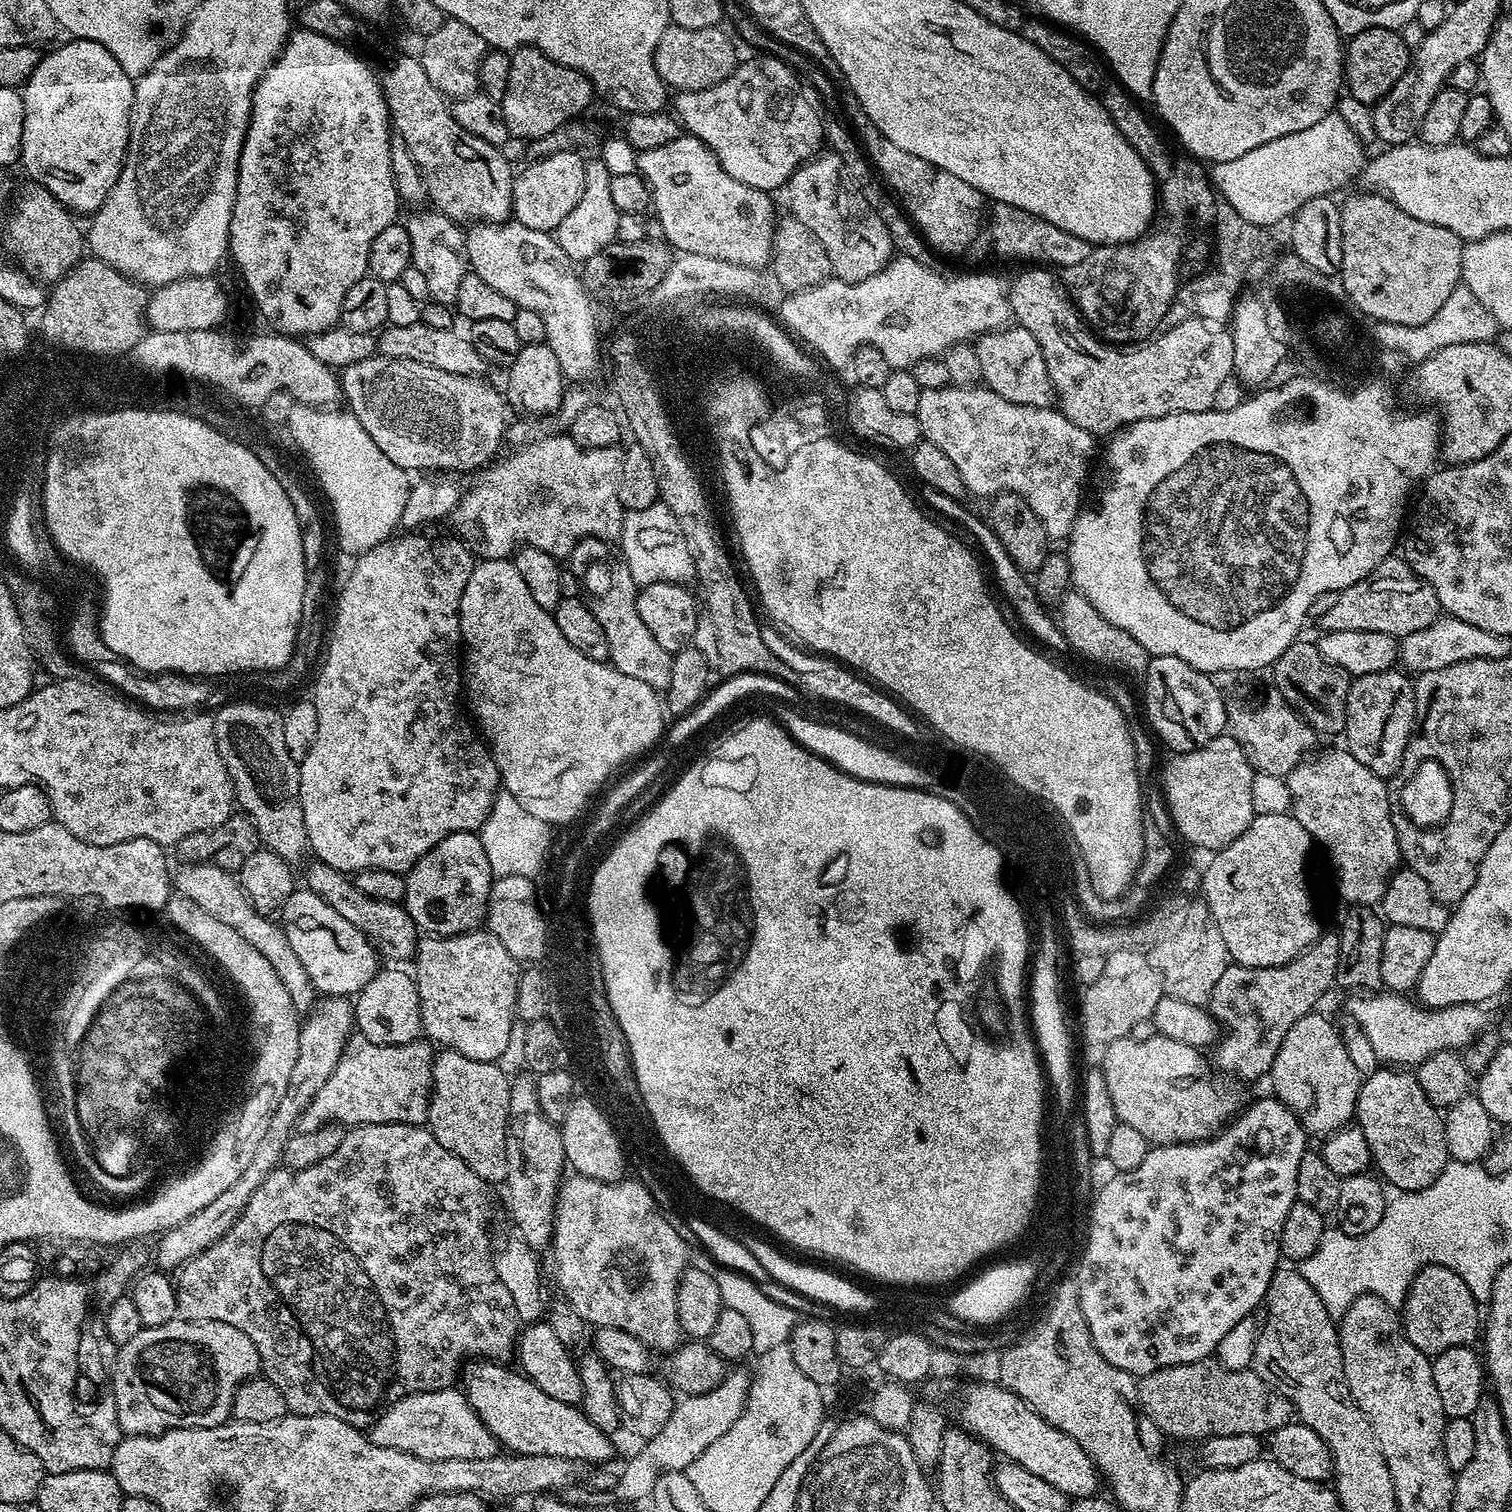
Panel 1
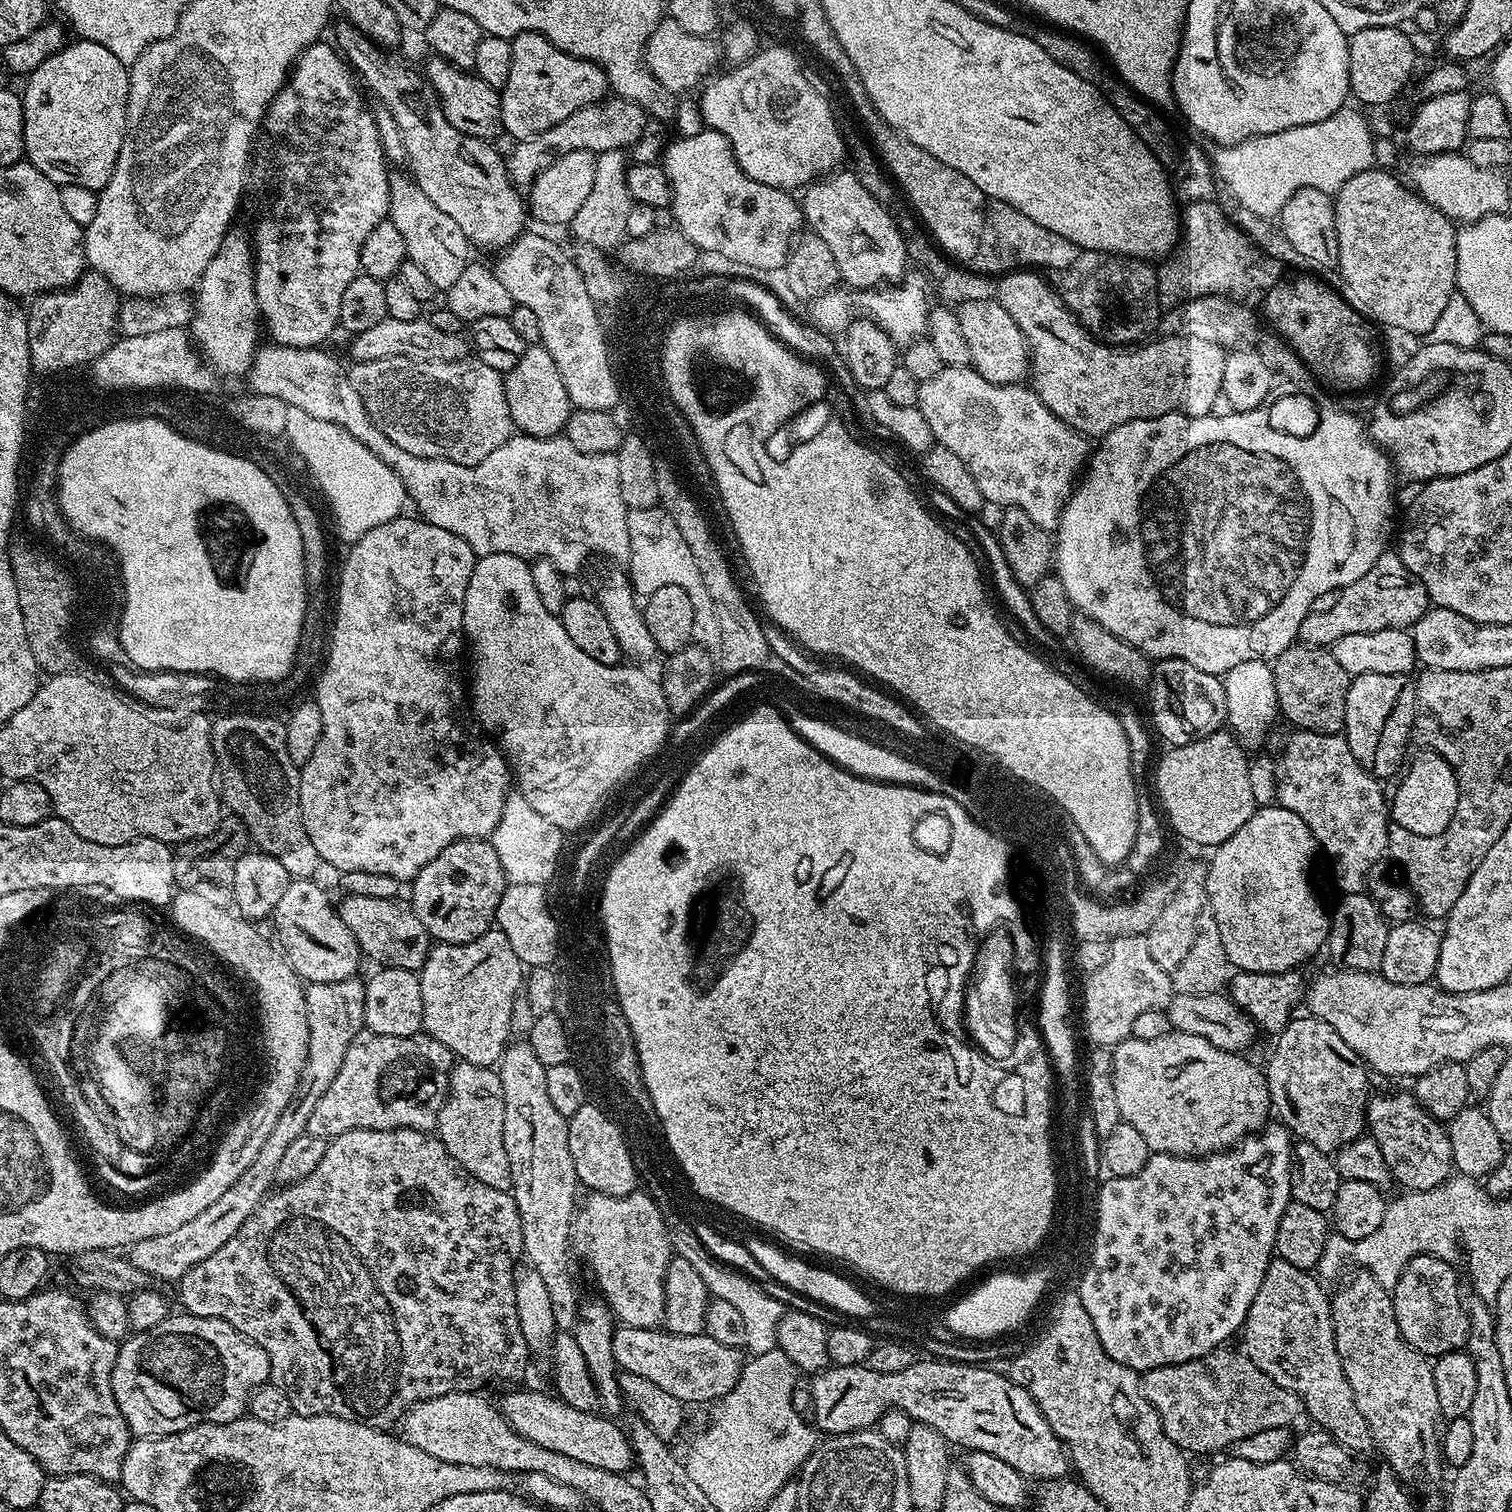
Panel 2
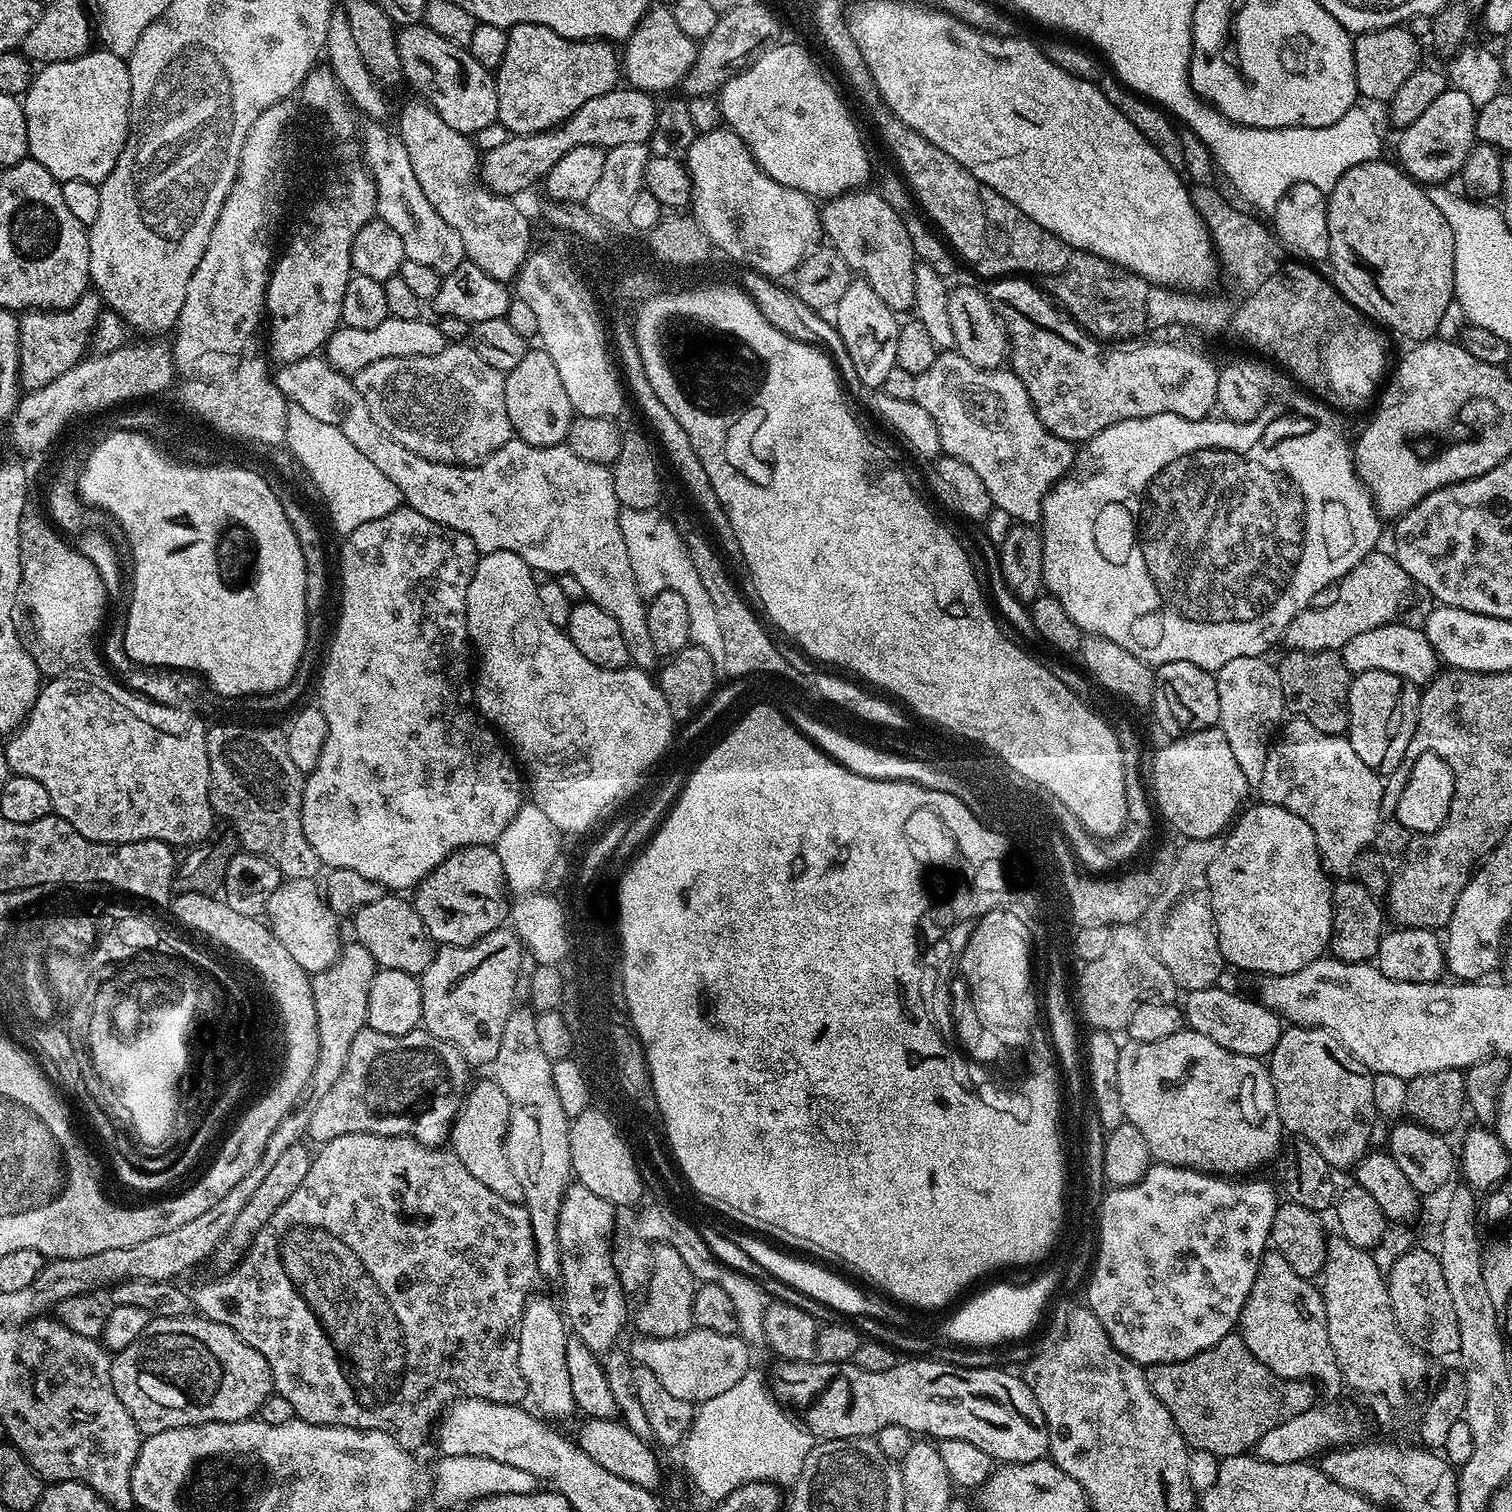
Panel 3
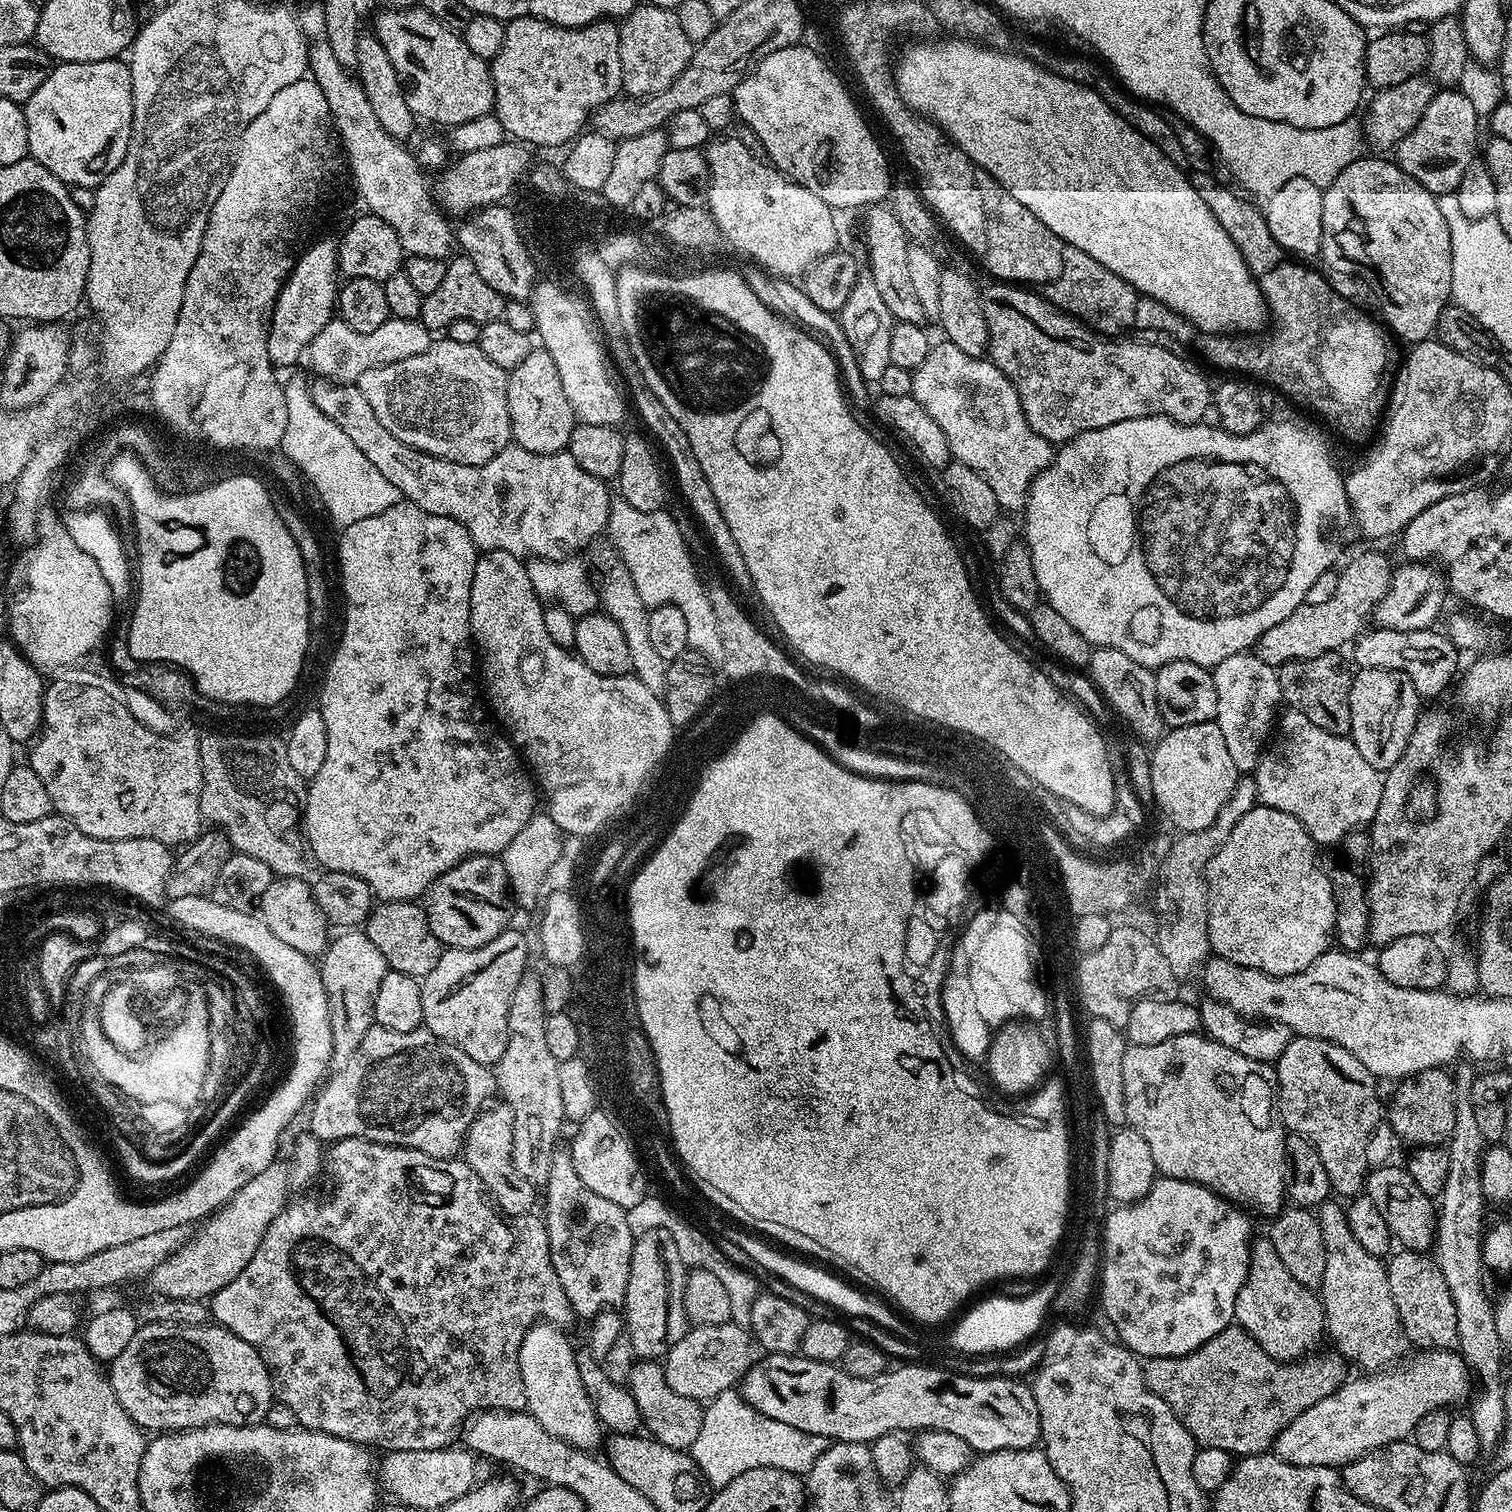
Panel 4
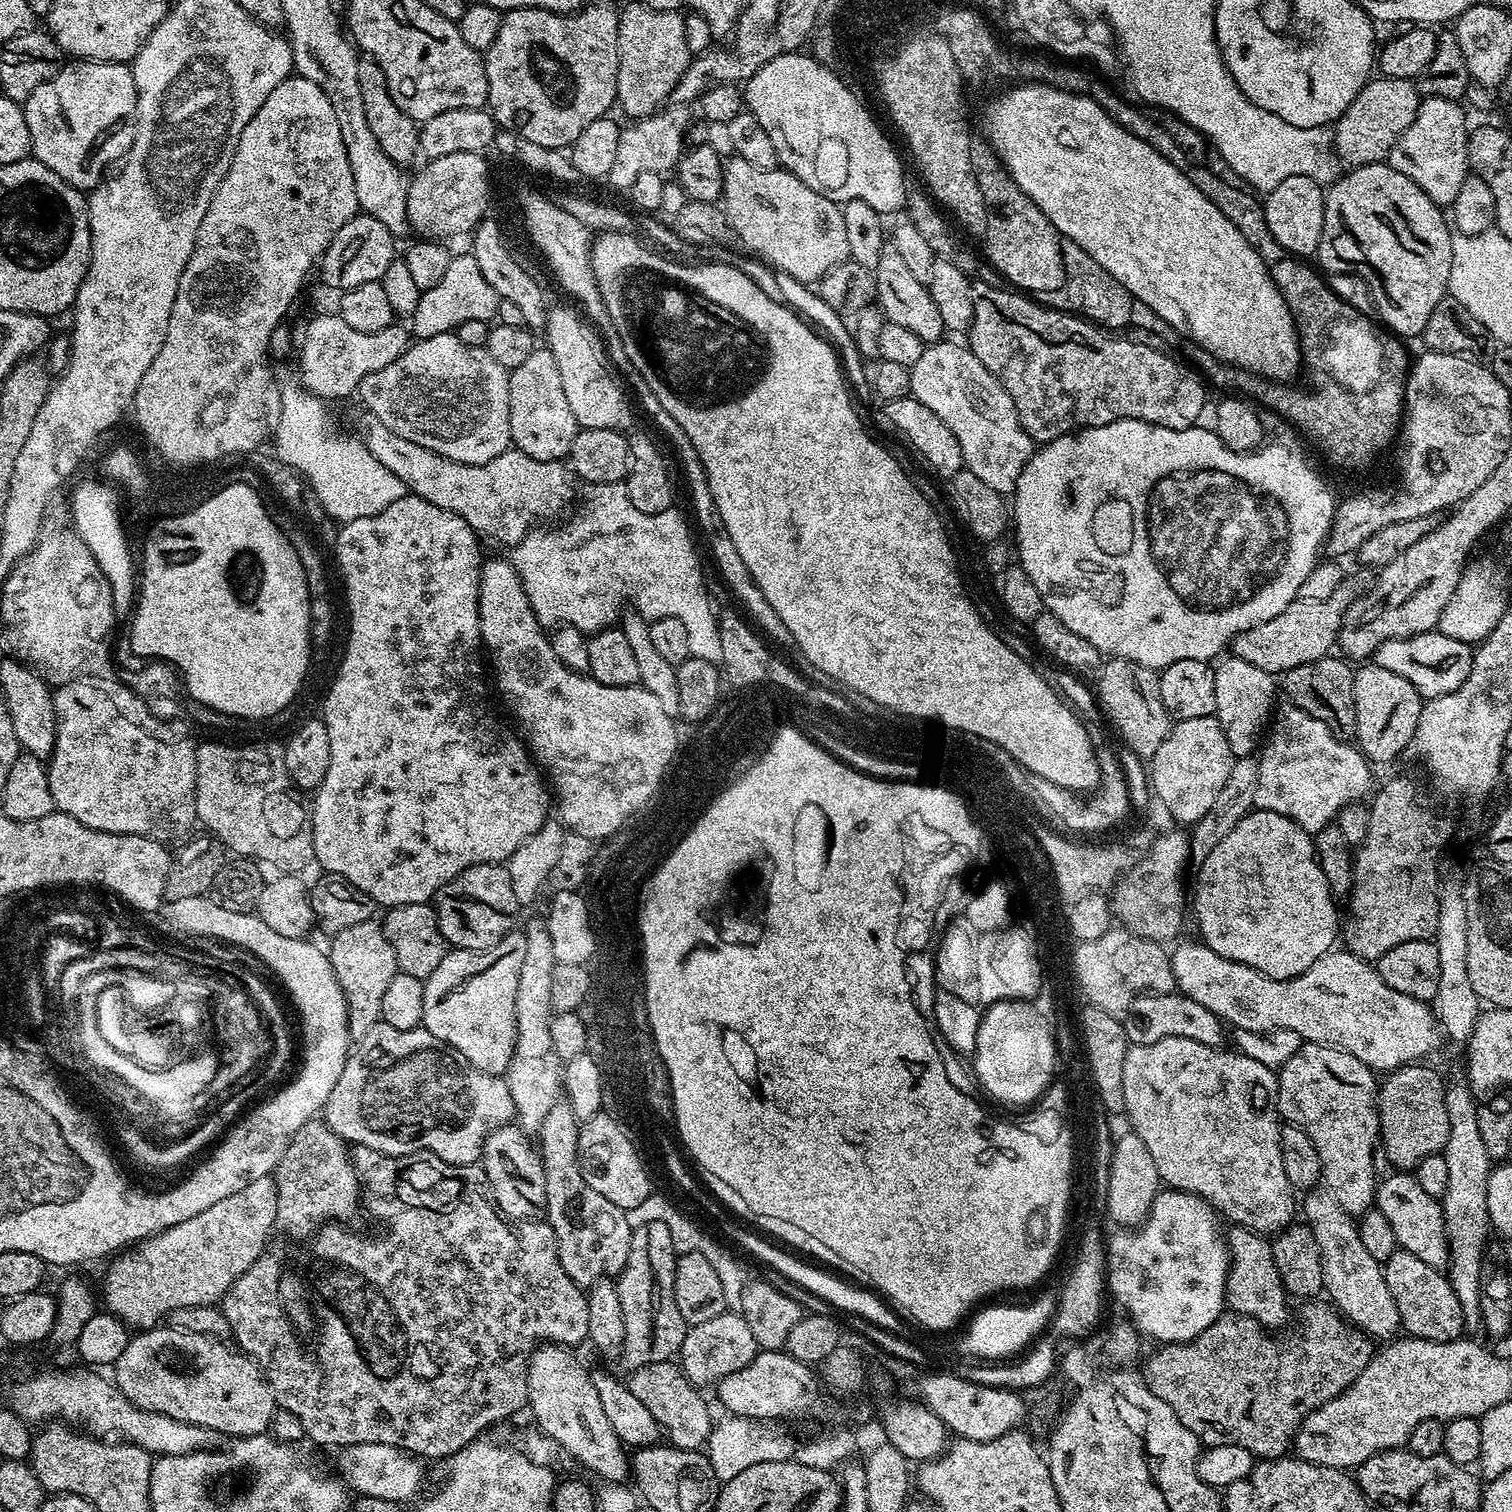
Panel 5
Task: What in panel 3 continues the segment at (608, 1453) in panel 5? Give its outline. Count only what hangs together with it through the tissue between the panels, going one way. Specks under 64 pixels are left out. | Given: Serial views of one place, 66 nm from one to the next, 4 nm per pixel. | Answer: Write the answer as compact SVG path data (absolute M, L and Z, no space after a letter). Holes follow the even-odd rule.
M533 1295L524 1307L520 1323L518 1366L522 1370L522 1378L526 1378L531 1403L536 1403L535 1411L549 1421L564 1420L571 1412L577 1411L574 1394L570 1394L570 1373L566 1371L566 1342L570 1336L557 1301L555 1304L548 1297L540 1295Z

